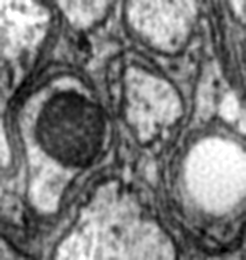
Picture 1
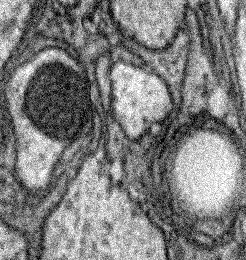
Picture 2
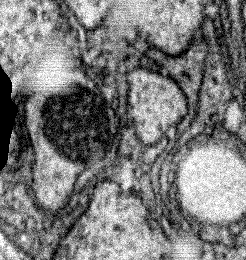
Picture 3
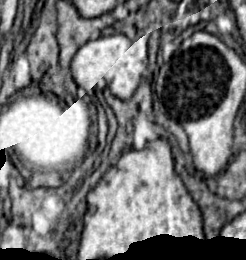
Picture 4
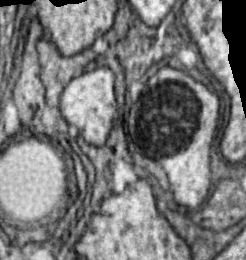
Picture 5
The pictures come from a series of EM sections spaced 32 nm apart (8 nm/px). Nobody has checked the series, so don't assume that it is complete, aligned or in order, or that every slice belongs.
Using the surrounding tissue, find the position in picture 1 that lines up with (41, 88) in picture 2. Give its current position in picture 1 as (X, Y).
(54, 114)

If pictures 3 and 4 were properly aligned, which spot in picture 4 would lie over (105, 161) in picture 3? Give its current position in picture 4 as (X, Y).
(163, 119)

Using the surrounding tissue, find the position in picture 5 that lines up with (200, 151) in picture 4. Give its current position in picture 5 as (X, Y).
(180, 186)

